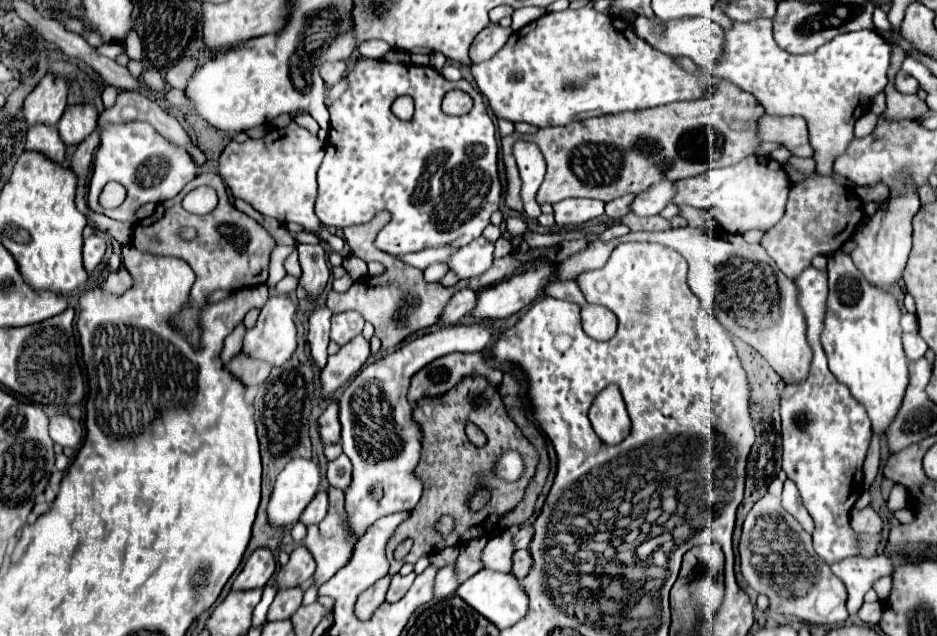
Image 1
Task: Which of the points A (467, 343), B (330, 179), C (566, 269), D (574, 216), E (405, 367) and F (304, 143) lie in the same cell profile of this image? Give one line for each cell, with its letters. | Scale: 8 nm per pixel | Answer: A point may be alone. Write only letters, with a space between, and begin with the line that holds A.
A E
B
C
D
F

